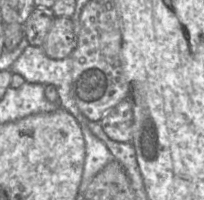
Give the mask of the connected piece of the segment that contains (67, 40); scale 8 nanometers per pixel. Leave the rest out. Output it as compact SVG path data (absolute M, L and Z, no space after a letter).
M54 17L41 47L51 59L70 57L75 48L74 29L71 19L68 17Z

